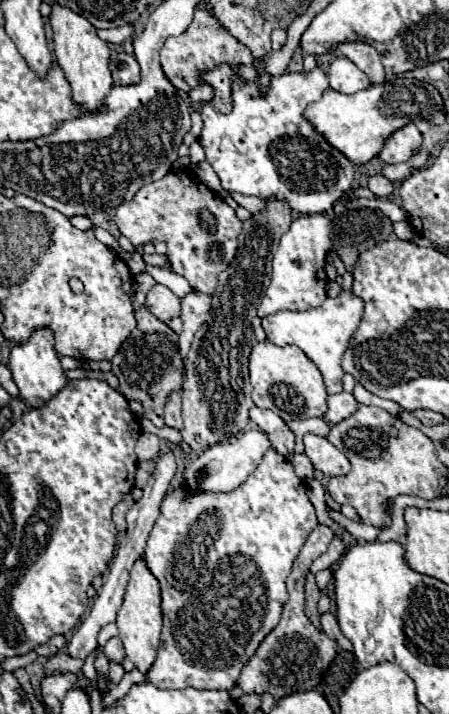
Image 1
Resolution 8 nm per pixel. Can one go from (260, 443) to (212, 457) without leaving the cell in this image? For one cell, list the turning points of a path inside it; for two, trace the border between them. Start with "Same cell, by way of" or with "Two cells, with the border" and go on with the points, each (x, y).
Same cell, by way of (236, 454)

